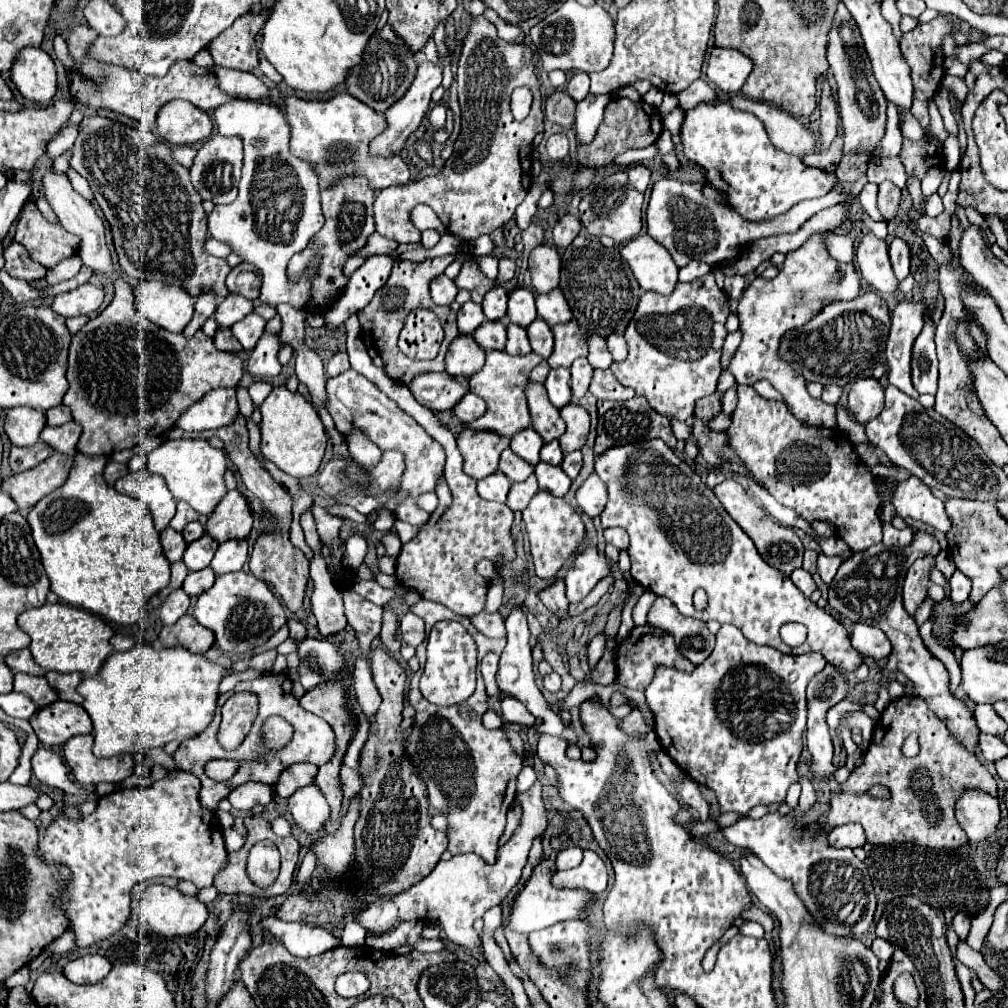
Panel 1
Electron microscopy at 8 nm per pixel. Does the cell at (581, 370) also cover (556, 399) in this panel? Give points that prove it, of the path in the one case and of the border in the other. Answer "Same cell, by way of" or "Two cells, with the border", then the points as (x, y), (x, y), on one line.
Two cells, with the border (570, 369), (572, 403)

